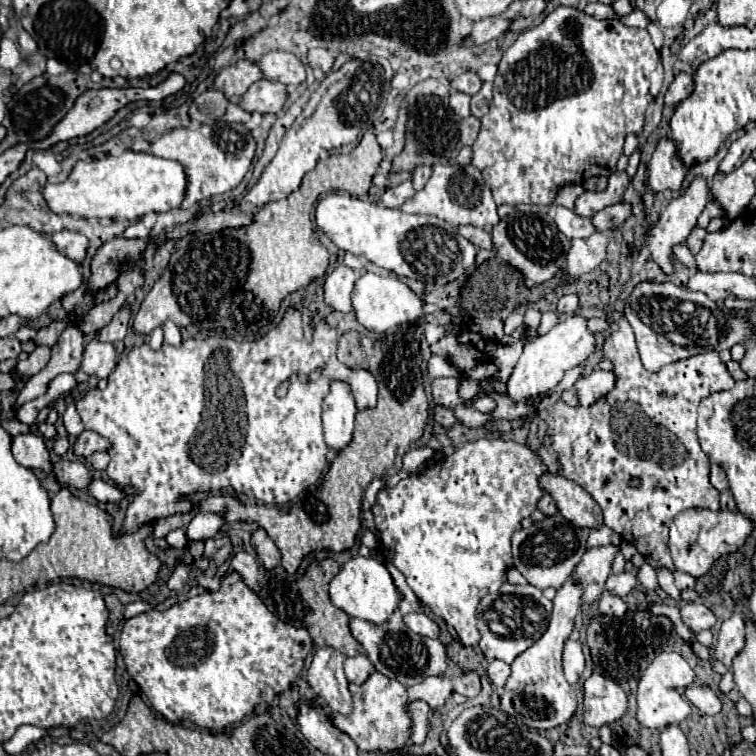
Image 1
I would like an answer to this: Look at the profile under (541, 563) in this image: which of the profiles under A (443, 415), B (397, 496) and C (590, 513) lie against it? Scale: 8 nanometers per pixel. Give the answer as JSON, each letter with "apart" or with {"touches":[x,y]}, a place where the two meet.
{"A":"apart","B":{"touches":[511,545]},"C":{"touches":[571,521]}}

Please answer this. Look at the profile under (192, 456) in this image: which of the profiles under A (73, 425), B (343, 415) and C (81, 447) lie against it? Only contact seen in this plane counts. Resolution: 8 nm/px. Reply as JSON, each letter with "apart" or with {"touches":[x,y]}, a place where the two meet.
{"A":{"touches":[79,414]},"B":{"touches":[323,400]},"C":{"touches":[100,436]}}

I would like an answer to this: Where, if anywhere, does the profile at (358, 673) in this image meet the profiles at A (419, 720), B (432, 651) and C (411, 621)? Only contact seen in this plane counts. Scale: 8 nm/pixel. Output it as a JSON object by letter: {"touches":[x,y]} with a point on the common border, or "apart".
{"A":"apart","B":{"touches":[368,659]},"C":"apart"}

